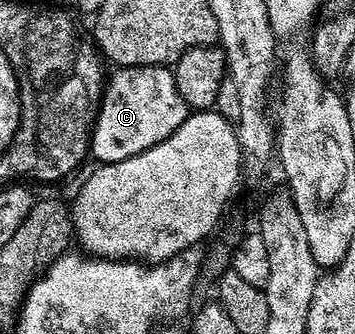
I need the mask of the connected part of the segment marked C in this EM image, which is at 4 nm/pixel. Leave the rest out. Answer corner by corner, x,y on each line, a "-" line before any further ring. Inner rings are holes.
123,66
112,72
114,74
109,74
104,83
96,119
91,127
91,154
101,164
127,160
131,156
142,154
144,150
150,150
152,146
171,136
171,132
183,125
191,113
188,103
176,87
174,71
169,66

